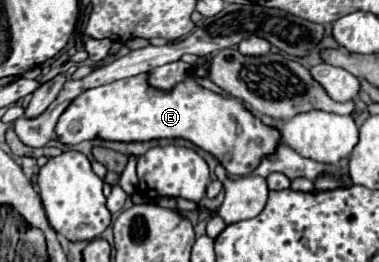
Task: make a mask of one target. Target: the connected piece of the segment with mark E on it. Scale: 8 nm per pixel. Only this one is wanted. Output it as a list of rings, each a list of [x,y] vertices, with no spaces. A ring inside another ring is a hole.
[[[145,73],[81,93],[59,117],[55,133],[65,145],[77,145],[93,137],[107,141],[187,139],[215,155],[227,173],[237,177],[249,175],[263,157],[275,153],[281,141],[281,131],[265,125],[245,109],[243,101],[203,89],[195,79],[187,79],[171,91],[161,91],[147,83]]]

